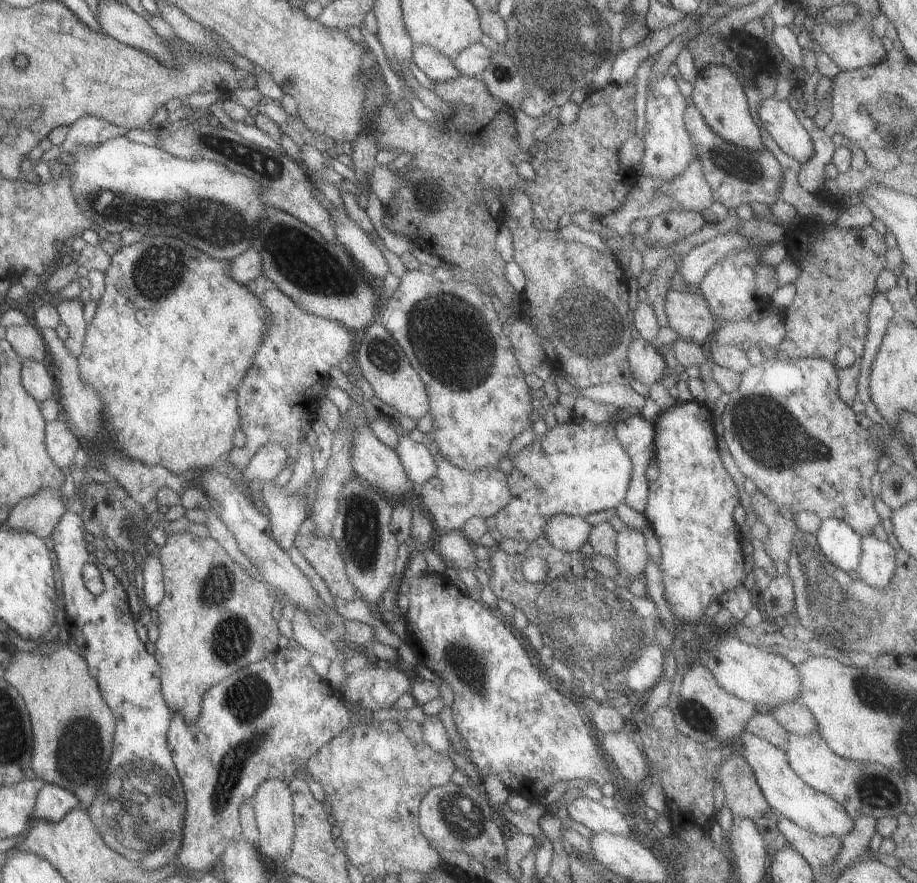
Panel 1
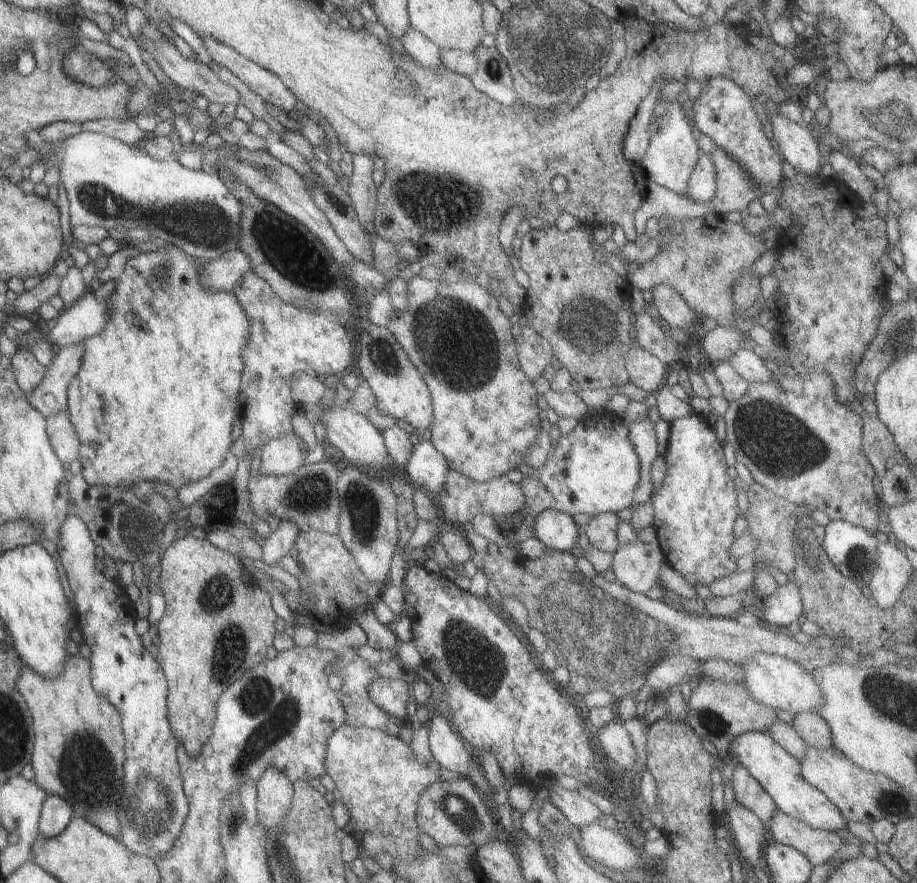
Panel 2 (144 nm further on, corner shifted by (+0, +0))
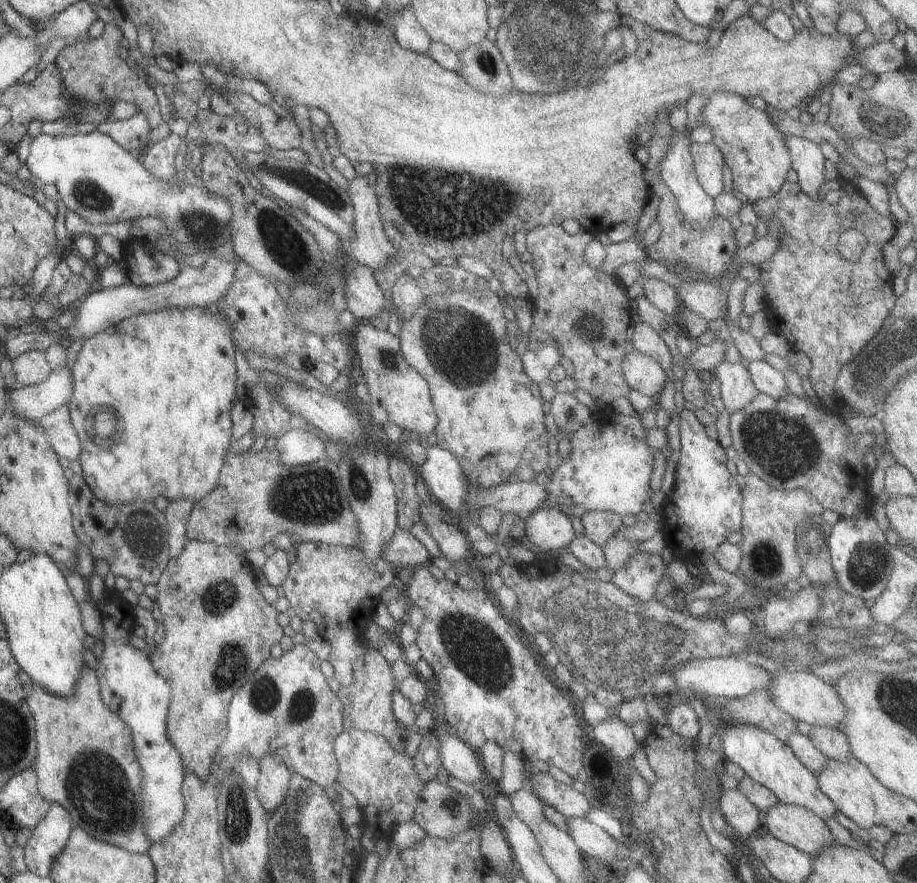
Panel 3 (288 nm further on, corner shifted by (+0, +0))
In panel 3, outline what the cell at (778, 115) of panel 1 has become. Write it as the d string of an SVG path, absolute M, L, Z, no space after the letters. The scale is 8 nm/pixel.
M783 136L783 142L791 158L791 170L797 172L799 188L807 196L815 198L821 184L825 182L823 176L825 158L821 154L821 146L799 136Z

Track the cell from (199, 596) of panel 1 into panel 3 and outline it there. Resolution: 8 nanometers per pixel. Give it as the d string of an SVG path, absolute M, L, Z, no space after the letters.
M187 540L177 558L167 560L167 568L153 586L159 594L159 612L163 616L163 640L153 648L149 660L153 670L163 676L171 686L167 708L167 738L181 754L185 772L205 780L217 746L225 738L225 712L233 694L241 684L269 658L271 644L283 636L275 616L279 614L269 606L261 592L255 588L255 570L243 556L235 556L227 546L213 542Z

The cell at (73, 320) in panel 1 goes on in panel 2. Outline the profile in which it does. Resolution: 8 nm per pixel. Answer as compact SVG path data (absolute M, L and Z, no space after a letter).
M69 344L57 350L53 364L47 366L37 390L27 396L33 410L39 410L45 418L55 416L67 408L67 390L71 378L77 374L83 356L83 344Z

